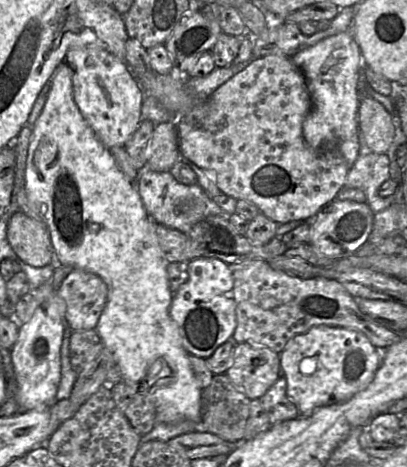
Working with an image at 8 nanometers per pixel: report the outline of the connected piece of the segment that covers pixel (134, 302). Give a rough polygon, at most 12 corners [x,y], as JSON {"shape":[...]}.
{"shape":[[60,64],[32,128],[30,207],[59,263],[98,275],[123,381],[157,359],[158,423],[202,421],[135,183]]}

